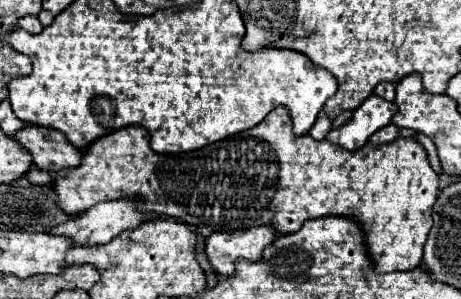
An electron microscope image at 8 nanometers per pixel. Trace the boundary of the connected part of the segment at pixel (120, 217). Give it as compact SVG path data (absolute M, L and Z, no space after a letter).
M134 199L106 201L92 207L88 213L74 217L50 229L52 235L66 235L74 247L108 243L126 229L138 227L150 215L136 209Z

